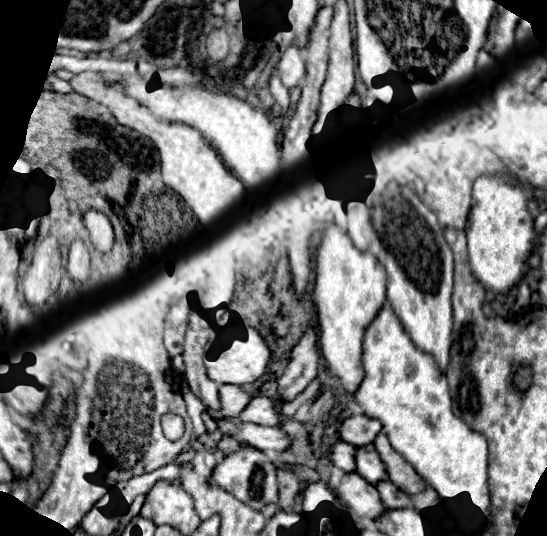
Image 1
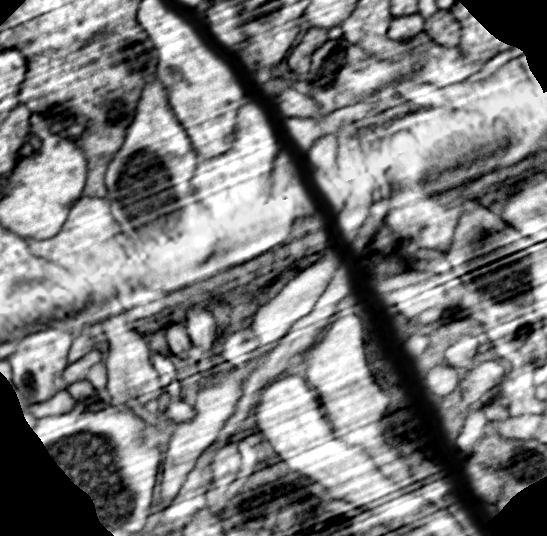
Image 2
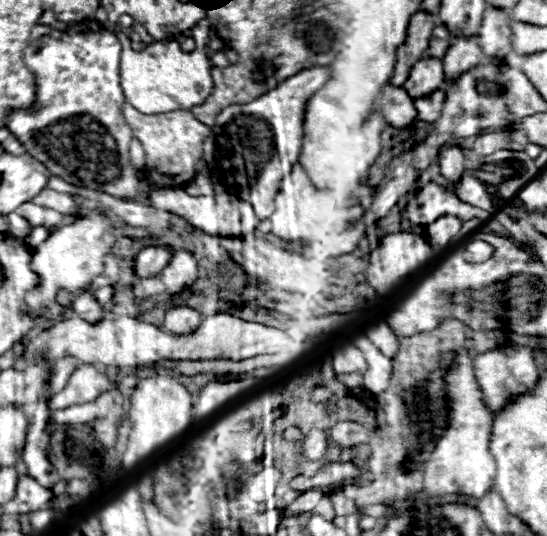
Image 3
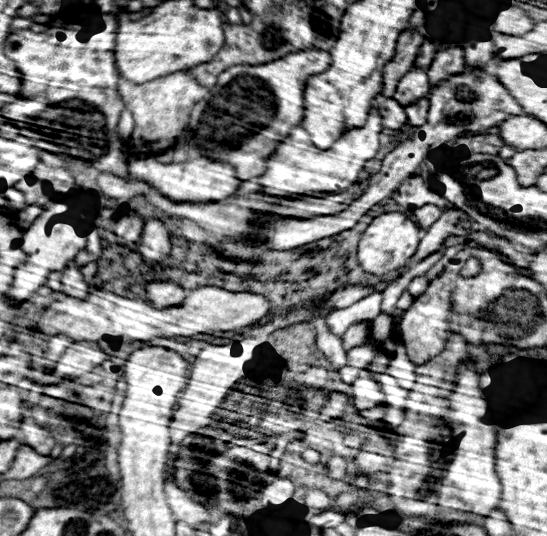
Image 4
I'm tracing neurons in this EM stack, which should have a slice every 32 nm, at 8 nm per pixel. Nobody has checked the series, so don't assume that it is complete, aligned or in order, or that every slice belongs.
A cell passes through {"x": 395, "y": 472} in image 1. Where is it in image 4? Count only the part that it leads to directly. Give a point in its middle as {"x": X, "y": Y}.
{"x": 407, "y": 49}

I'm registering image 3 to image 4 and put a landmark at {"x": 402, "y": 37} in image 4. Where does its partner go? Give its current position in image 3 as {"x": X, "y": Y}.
{"x": 415, "y": 17}

